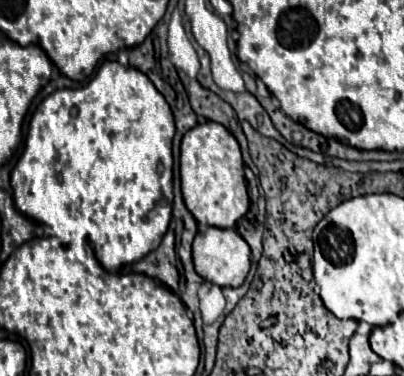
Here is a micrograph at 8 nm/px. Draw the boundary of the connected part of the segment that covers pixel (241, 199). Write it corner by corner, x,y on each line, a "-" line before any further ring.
217,122
191,128
181,140
181,188
185,206
199,224
235,228
235,222
249,210
245,184
245,162
235,136

